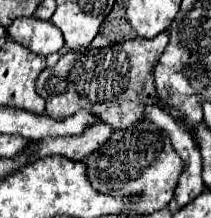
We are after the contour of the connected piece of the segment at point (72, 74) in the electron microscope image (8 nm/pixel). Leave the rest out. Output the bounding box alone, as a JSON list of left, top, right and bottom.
[37,33,181,129]

